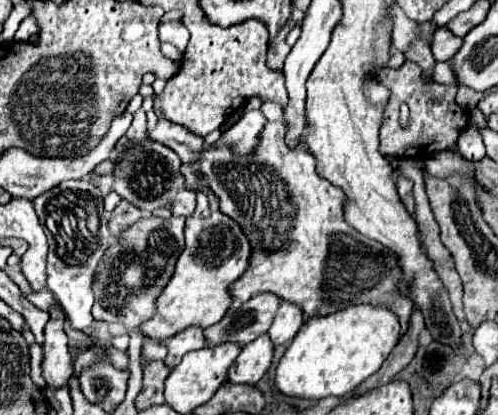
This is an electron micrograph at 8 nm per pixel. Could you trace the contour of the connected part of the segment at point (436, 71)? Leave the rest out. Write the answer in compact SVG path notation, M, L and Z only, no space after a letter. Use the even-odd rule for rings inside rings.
M435 63L431 75L433 75L433 81L437 81L437 83L445 83L445 85L455 83L457 85L457 81L453 79L453 69L449 67L449 63Z

